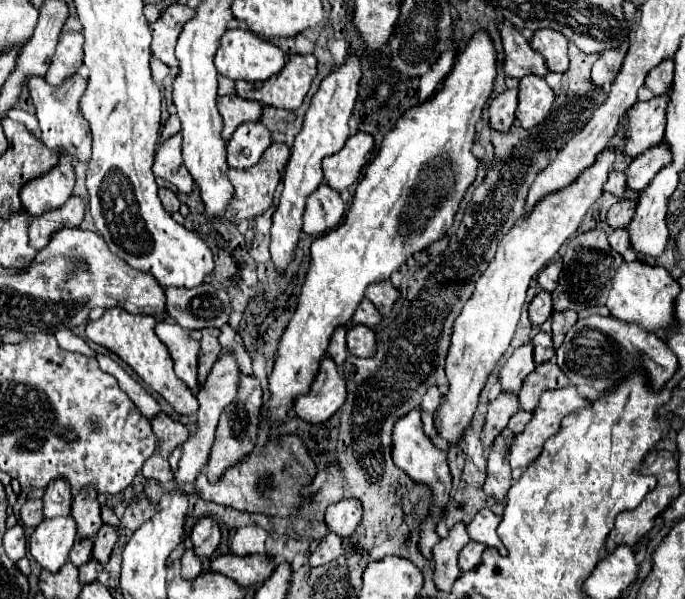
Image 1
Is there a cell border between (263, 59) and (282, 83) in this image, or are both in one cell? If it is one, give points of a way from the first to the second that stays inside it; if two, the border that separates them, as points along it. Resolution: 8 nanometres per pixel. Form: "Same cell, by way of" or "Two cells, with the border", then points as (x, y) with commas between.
Two cells, with the border (235, 82), (248, 81), (248, 83), (256, 84), (267, 81), (284, 68), (287, 57)

